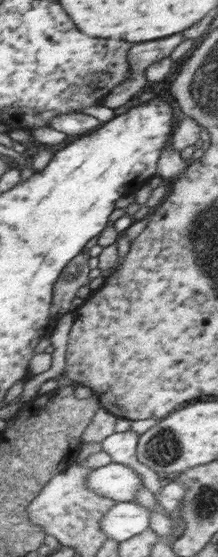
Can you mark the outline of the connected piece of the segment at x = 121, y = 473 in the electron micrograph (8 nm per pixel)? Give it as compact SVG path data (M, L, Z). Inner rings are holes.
M113 462L92 471L88 486L99 495L110 497L116 502L133 502L139 489L145 485L135 468Z

